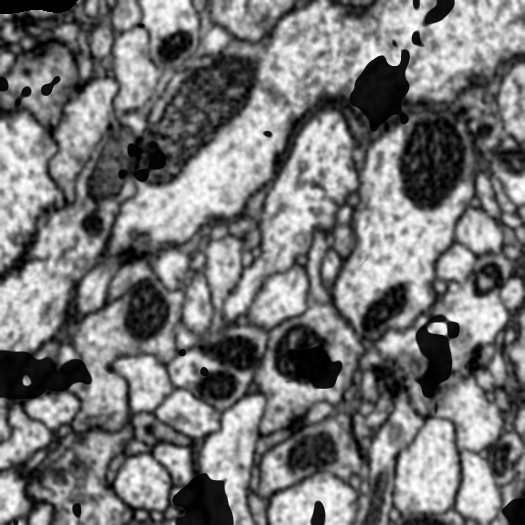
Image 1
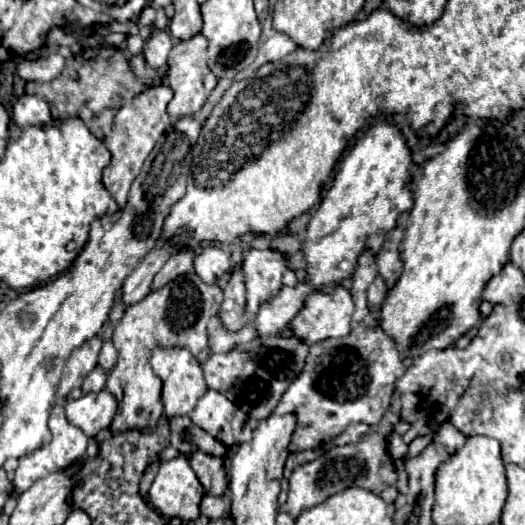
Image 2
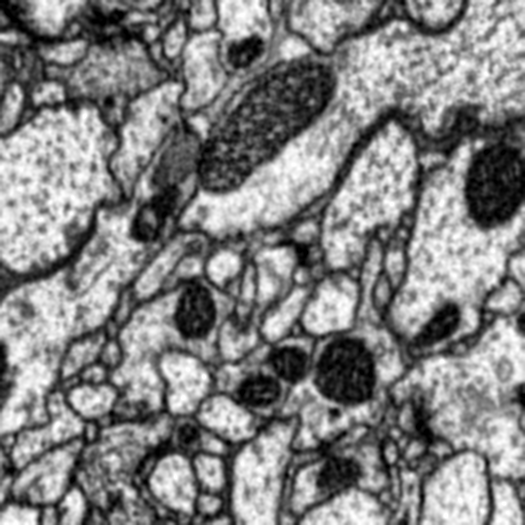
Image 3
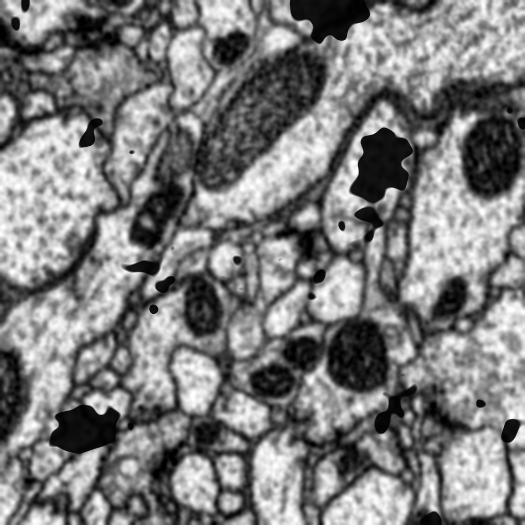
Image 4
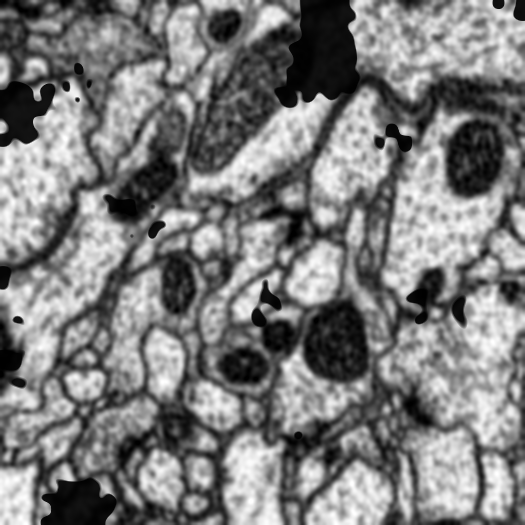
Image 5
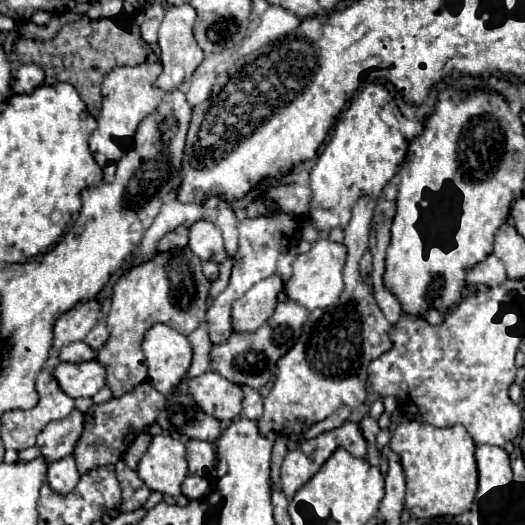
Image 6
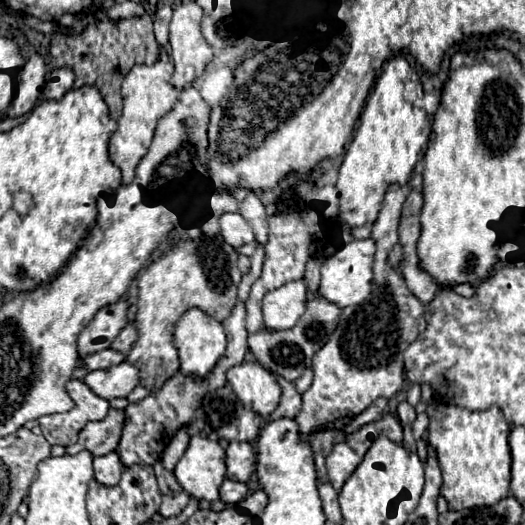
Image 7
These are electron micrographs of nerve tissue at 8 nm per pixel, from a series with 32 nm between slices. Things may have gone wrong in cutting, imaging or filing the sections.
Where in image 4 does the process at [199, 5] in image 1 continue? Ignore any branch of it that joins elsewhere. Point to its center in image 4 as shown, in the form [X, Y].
[258, 2]

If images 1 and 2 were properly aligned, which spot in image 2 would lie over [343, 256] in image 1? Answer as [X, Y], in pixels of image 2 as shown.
[389, 280]

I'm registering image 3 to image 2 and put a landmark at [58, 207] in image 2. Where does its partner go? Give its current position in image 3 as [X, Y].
[61, 186]

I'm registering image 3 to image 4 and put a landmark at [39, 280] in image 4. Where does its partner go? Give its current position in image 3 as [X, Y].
[35, 268]

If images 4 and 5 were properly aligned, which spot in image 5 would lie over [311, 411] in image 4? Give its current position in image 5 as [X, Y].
[288, 402]

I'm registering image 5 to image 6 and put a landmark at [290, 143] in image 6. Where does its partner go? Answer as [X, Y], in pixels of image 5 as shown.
[290, 138]

